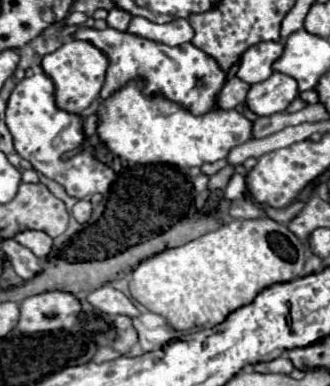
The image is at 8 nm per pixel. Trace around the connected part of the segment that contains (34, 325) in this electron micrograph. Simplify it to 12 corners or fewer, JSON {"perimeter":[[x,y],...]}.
{"perimeter":[[45,292],[19,304],[17,330],[71,328],[81,304],[67,292]]}

